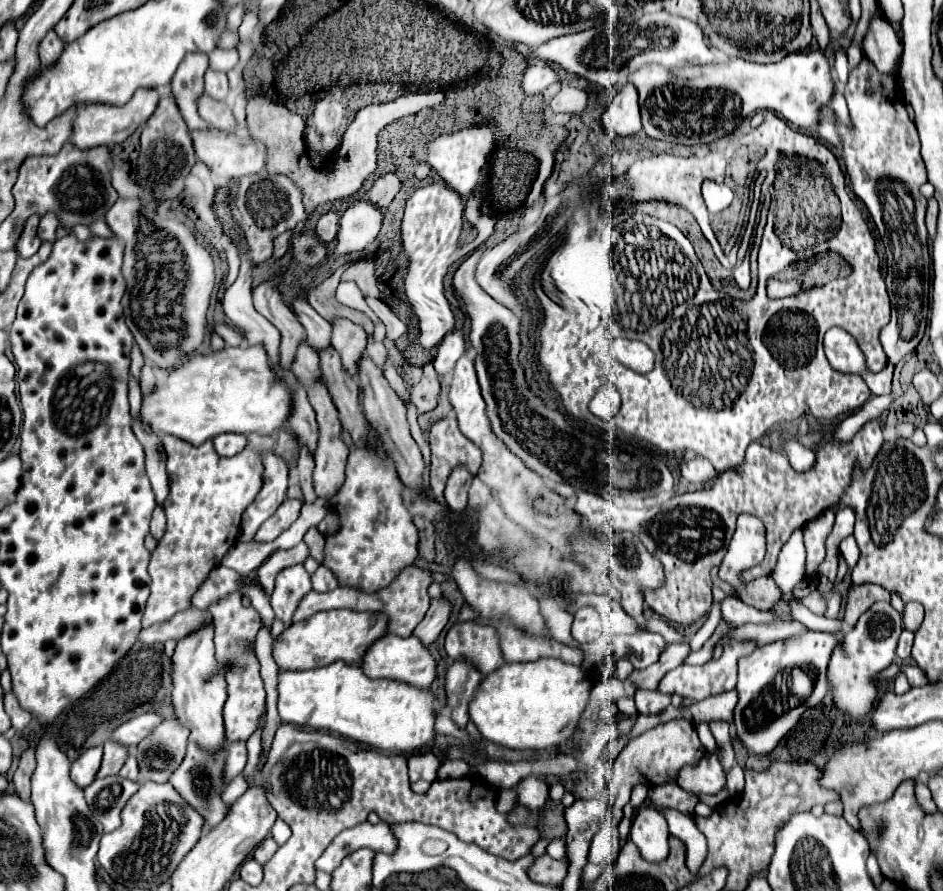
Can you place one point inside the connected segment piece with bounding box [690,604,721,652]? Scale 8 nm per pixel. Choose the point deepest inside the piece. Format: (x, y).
(704, 633)

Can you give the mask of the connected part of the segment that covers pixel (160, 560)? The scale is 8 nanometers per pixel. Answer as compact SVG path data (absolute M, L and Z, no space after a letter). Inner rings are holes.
M162 435L162 445L168 457L166 471L170 483L170 493L164 501L168 527L150 557L148 573L152 583L142 627L150 627L156 621L174 617L178 611L190 609L192 595L236 543L240 517L262 487L260 453L262 449L272 451L272 437L248 435L248 447L236 457L220 457L214 451L212 441L194 447L174 435Z

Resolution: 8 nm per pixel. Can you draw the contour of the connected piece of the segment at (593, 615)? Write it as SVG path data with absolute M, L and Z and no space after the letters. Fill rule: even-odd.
M580 607L574 613L574 621L572 621L572 637L578 643L590 643L594 639L598 639L602 635L602 617L600 613L592 607Z

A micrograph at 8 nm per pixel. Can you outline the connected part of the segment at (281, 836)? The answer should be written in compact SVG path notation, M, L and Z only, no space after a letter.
M276 819L274 827L272 827L272 837L278 845L284 845L288 841L288 825L282 819Z

